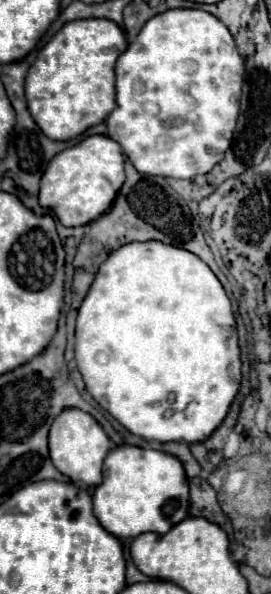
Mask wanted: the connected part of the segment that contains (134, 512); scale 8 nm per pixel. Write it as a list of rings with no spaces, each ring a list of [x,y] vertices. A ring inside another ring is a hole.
[[[118,445],[104,459],[104,481],[94,489],[94,513],[114,537],[132,539],[146,531],[164,535],[188,517],[188,507],[188,479],[178,457],[156,449]]]

